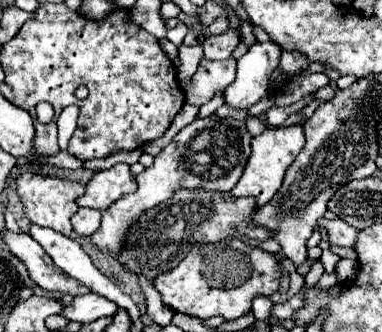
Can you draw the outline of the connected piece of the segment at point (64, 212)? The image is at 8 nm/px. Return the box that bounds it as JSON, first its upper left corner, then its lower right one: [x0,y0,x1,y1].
[17,173,83,235]

